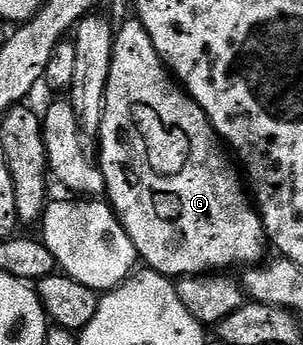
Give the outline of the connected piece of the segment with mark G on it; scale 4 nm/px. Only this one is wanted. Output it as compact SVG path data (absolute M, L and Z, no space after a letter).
M135 16L129 18L129 22L122 23L116 30L114 56L110 64L110 80L106 84L106 104L104 105L104 115L102 116L102 124L98 135L98 141L100 141L98 161L100 171L104 177L104 194L107 201L119 218L122 228L126 230L130 240L133 241L134 248L139 254L139 261L147 269L157 270L158 273L173 280L179 280L187 278L190 274L224 272L229 269L227 266L247 268L257 265L265 257L266 235L264 233L264 222L260 219L260 212L256 209L253 199L250 197L237 167L234 165L233 159L226 153L221 139L206 116L206 112L202 112L200 105L190 97L188 91L170 73L164 59L160 57L160 53L154 48L154 40L150 40L150 32L146 32L146 28L141 24L139 18Z

